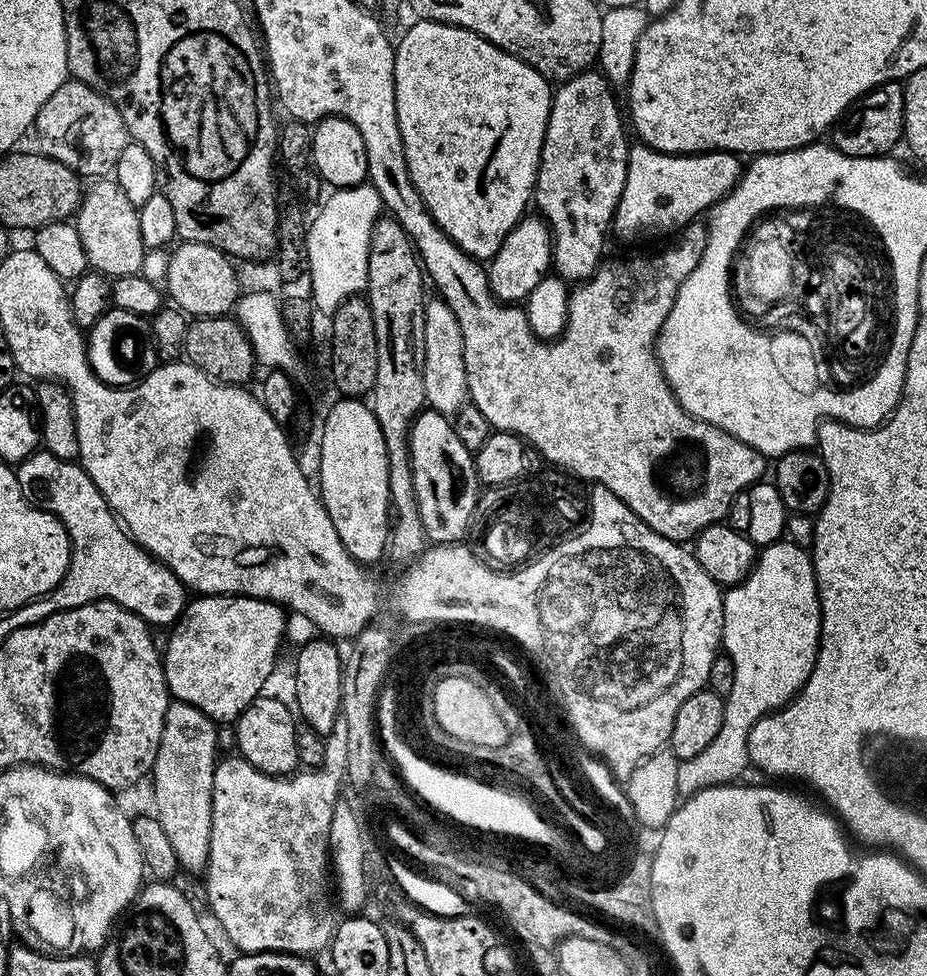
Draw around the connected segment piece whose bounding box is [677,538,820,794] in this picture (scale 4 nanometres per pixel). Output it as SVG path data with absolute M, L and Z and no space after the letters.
M781 538L775 544L759 549L756 565L741 584L731 585L724 592L724 639L723 651L737 668L734 674L734 690L724 702L722 730L718 738L702 750L702 754L689 760L681 760L677 766L677 790L680 794L700 792L716 784L733 783L744 771L749 771L748 739L750 730L763 717L777 711L788 703L800 687L808 681L808 676L816 665L816 655L820 649L820 597L816 595L816 575L812 569L812 558L807 547L787 544Z

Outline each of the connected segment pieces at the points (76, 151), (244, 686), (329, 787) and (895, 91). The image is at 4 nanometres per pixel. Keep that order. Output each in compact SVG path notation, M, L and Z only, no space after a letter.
M67 79L38 110L34 125L35 147L44 155L70 166L81 177L104 178L115 169L122 150L130 142L128 128L116 105L104 92L96 92L81 80Z
M200 594L192 599L185 603L184 613L171 625L168 645L162 648L162 663L171 699L193 705L215 722L235 721L246 706L265 691L264 683L276 668L276 655L284 640L285 609L272 600L235 594Z
M333 734L327 737L327 748L325 750L325 762L315 770L300 770L295 774L286 776L268 776L260 772L249 760L233 754L229 760L221 759L214 770L213 782L213 812L212 829L209 838L209 860L208 867L203 873L204 888L208 891L208 904L216 915L222 931L228 935L230 943L236 947L237 953L242 952L289 952L295 956L311 957L312 952L320 952L329 947L333 931L338 923L337 917L332 917L332 906L334 900L330 895L330 861L328 850L328 839L330 838L331 818L334 815L334 806L337 796L341 795L342 777L345 775L347 758L345 749L339 735Z
M900 82L881 84L865 92L830 129L831 147L854 158L887 157L904 134L904 85Z

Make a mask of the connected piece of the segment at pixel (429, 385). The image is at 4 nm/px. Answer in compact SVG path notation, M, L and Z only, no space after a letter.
M434 296L425 301L425 353L423 362L423 386L426 394L425 403L436 412L447 416L454 416L467 403L468 383L465 372L465 347L462 341L462 328L458 325L458 318L446 306L444 300Z

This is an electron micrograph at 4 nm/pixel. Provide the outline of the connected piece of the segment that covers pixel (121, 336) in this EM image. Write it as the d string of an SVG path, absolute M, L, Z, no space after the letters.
M109 307L86 332L88 361L103 384L126 388L149 379L161 359L152 334L149 317L139 316L125 308Z

